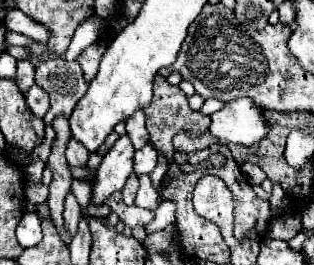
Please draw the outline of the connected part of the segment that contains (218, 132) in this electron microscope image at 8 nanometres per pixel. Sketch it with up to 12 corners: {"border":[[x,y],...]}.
{"border":[[248,98],[210,116],[214,138],[258,144],[270,130]]}

